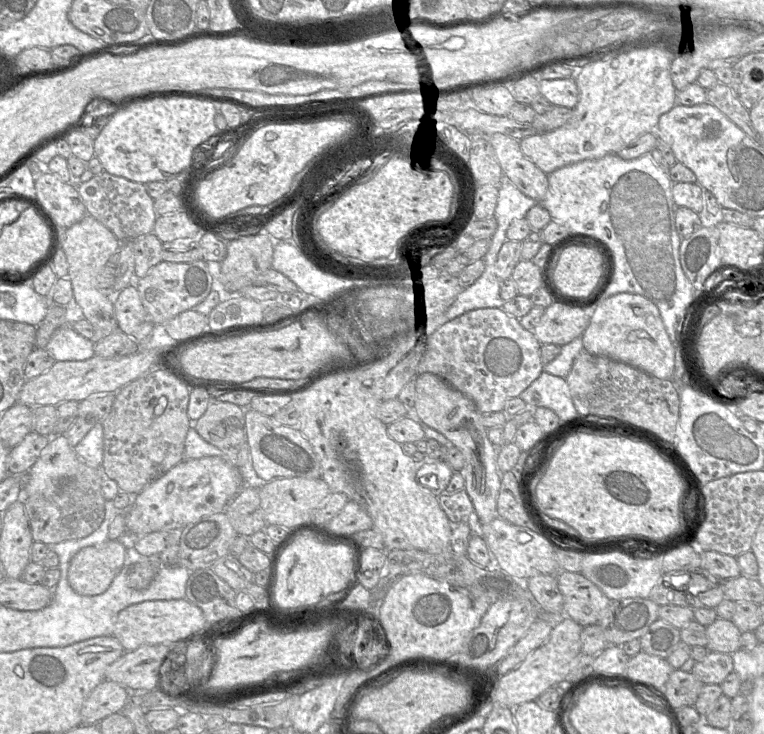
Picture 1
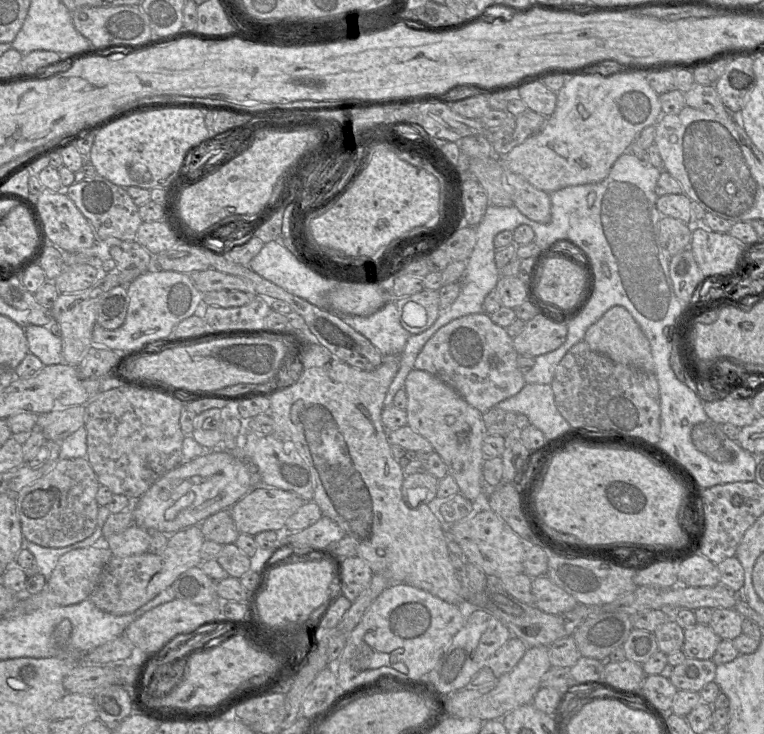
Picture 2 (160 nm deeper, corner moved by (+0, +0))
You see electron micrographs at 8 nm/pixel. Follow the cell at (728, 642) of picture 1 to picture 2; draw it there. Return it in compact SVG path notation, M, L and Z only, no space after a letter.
M695 624L684 629L682 652L689 659L711 659L722 641L709 624Z

